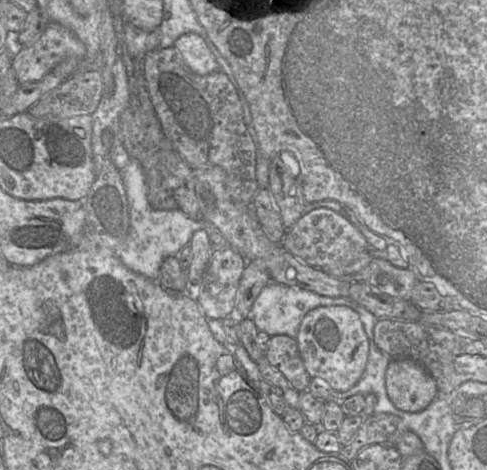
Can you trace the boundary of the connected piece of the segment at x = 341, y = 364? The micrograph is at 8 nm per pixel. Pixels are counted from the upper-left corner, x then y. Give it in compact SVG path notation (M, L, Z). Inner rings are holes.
M321 306L309 311L303 318L296 337L304 367L311 378L321 379L332 390L346 392L362 377L369 355L369 339L357 312L346 306Z

